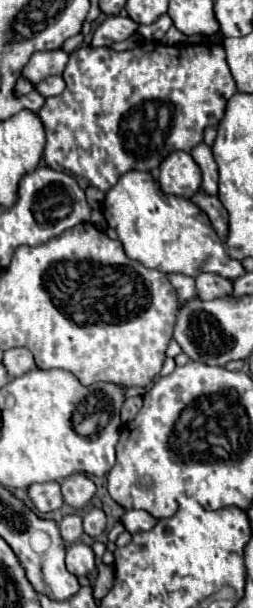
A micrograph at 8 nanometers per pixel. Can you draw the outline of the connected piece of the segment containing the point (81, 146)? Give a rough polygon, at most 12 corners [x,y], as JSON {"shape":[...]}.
{"shape":[[221,44],[83,46],[45,162],[107,192],[191,152],[237,92]]}

